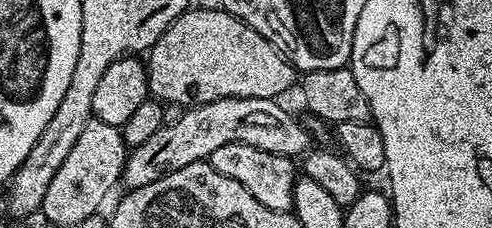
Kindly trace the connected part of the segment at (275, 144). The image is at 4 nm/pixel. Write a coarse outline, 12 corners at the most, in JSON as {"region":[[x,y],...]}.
{"region":[[275,99],[187,108],[129,150],[145,187],[231,143],[303,156],[307,126]]}

